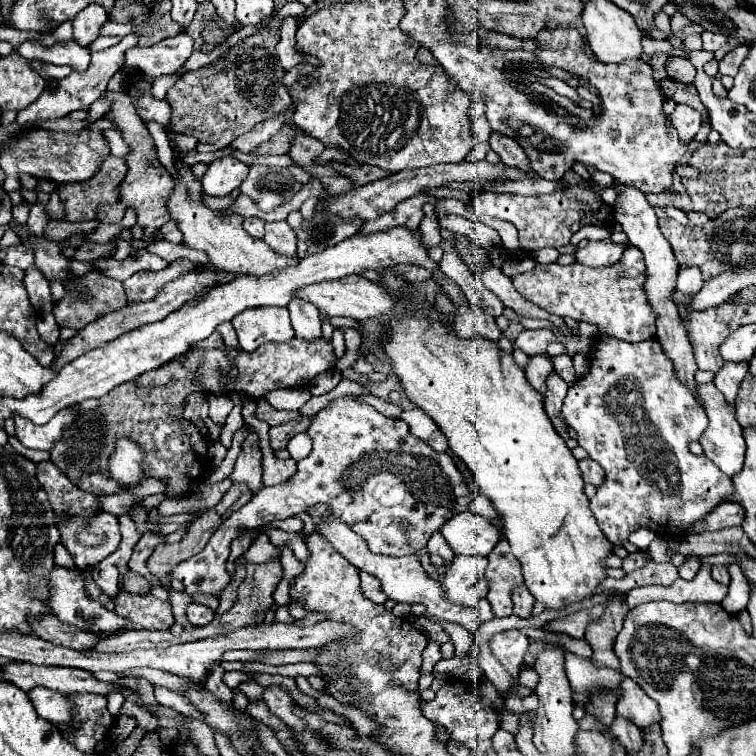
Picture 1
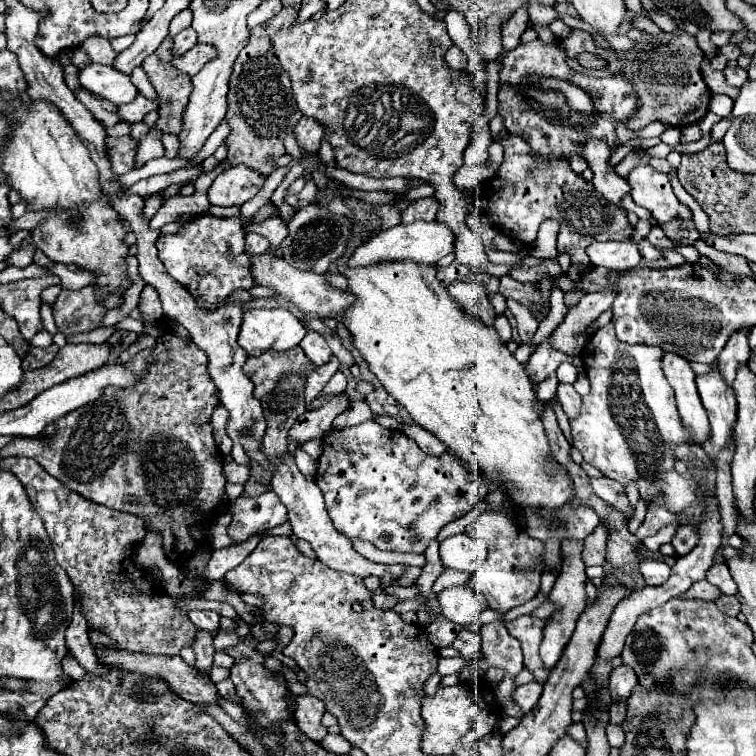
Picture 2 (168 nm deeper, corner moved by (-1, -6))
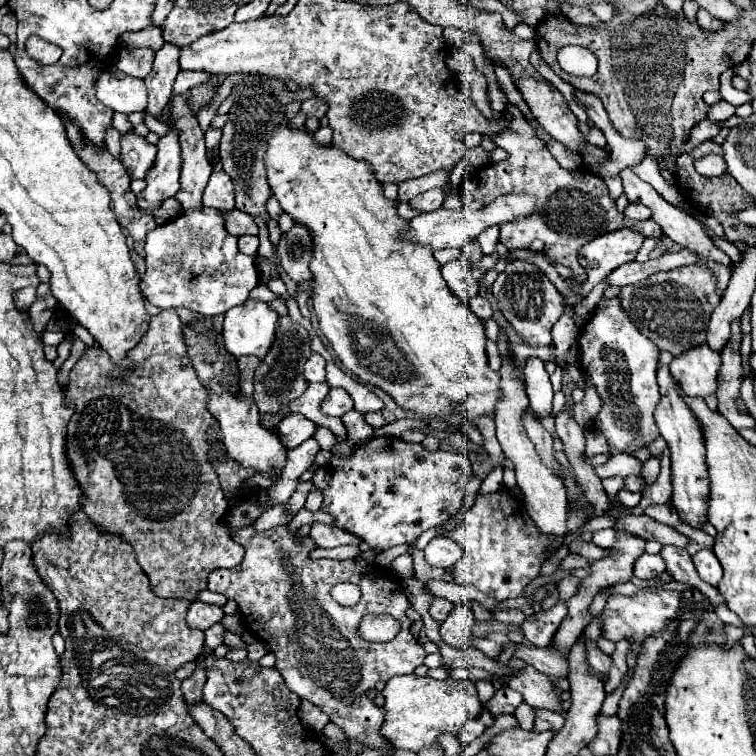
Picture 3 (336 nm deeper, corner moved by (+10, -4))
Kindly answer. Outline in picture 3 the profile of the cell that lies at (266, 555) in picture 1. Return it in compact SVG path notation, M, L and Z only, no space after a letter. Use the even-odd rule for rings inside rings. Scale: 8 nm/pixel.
M248 525L236 529L232 539L246 549L244 559L234 569L212 571L208 589L238 603L248 629L256 631L258 639L276 655L276 669L282 673L290 691L318 705L350 739L358 739L386 753L392 745L380 735L384 709L376 707L366 697L366 691L378 681L414 673L426 657L426 651L410 633L412 621L406 617L410 601L404 595L404 585L398 575L388 567L360 565L352 559L312 561L308 555L316 549L316 543L306 537L304 547L296 547L298 531L292 531L288 525L268 531L256 531ZM346 581L362 589L362 597L354 607L342 607L330 595L336 583ZM368 613L388 613L402 619L402 629L396 639L390 643L368 643L360 639L356 629Z

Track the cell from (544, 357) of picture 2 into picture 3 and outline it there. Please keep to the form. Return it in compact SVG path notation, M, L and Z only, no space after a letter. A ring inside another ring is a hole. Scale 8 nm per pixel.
M520 259L508 261L506 269L498 275L498 279L492 285L492 295L496 297L498 309L516 329L516 333L526 341L526 345L544 347L552 343L552 325L564 313L564 299L536 265L530 265Z

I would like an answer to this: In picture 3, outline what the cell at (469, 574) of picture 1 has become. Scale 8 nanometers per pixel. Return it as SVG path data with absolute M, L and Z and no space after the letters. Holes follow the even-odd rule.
M456 605L452 609L452 613L448 615L448 619L440 625L440 637L446 645L460 649L460 651L468 651L472 649L472 625L474 625L474 615L470 613L468 605Z

